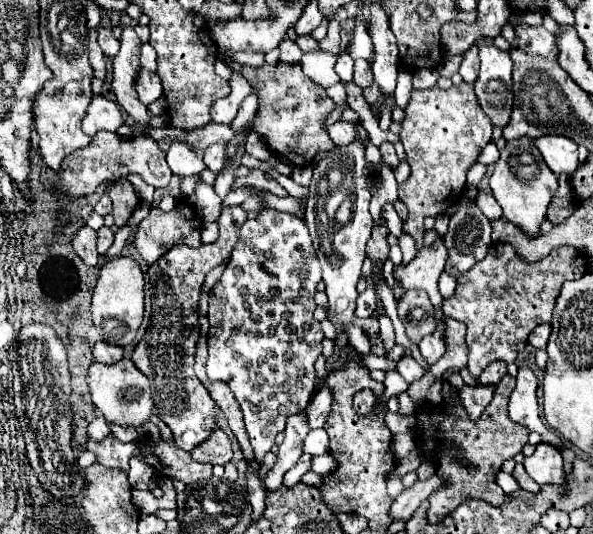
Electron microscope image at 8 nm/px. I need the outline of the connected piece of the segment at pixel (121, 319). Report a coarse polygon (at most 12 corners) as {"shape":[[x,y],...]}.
{"shape":[[134,258],[108,260],[92,294],[92,322],[114,346],[134,342],[144,276]]}

